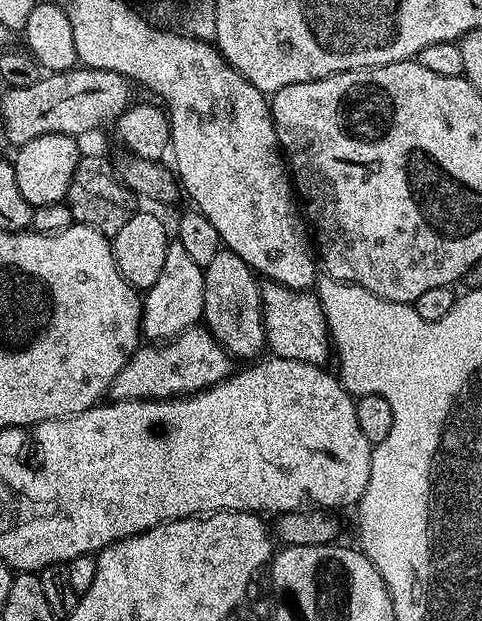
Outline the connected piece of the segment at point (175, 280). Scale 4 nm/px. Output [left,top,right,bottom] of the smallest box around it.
[141,239,205,342]

